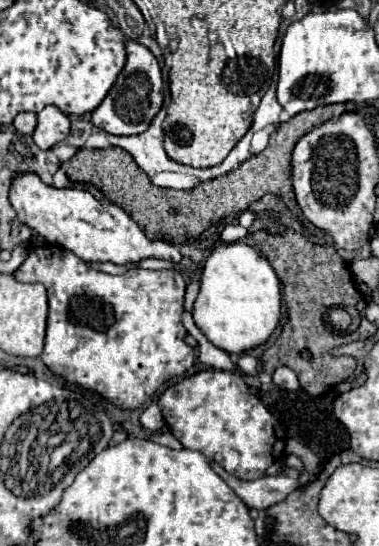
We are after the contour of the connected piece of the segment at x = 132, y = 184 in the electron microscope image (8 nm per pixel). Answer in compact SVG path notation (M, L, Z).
M329 104L319 106L309 112L301 112L293 116L289 122L281 124L269 138L269 146L261 152L245 160L237 170L201 182L193 190L169 190L153 186L147 174L137 166L133 156L121 148L105 148L105 150L87 150L81 148L77 154L61 164L61 170L67 174L71 182L89 182L103 190L103 194L117 206L121 206L131 218L141 226L149 240L163 240L169 244L189 244L195 242L213 222L219 222L231 212L243 212L265 194L277 194L285 200L289 208L297 210L293 180L291 180L291 152L301 136L311 132L315 126L321 126L333 116L339 116L347 110L345 104Z

